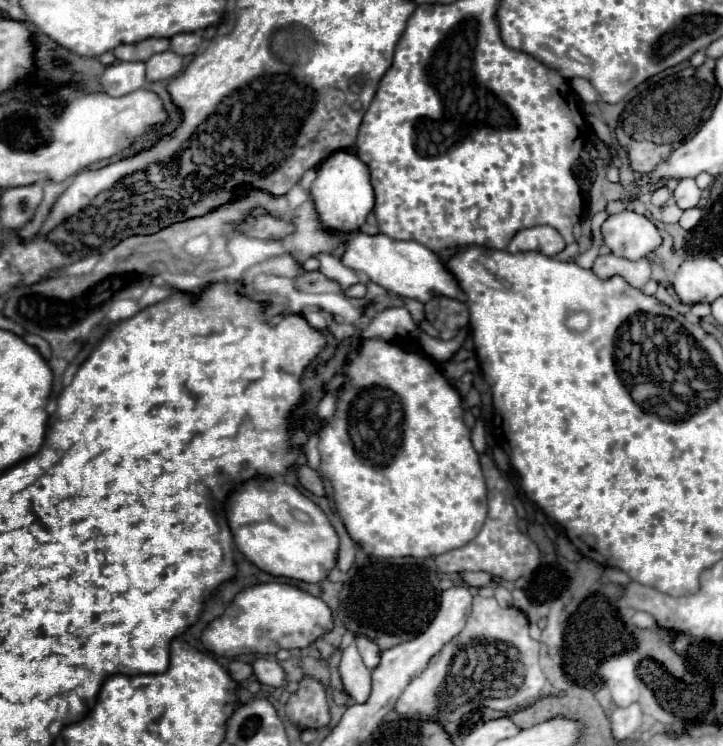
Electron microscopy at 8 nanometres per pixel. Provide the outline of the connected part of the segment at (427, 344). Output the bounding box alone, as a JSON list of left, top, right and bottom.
[418,328,466,362]

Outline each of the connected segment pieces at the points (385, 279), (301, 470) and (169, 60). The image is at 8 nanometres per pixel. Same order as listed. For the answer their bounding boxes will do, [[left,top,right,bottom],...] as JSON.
[[342,230,458,302],[298,466,326,496],[146,52,182,82]]

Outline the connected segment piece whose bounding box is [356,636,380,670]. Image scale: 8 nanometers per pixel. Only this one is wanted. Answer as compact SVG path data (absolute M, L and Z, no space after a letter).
M356 636L356 646L358 646L358 652L364 660L364 664L372 670L376 664L378 664L378 652L376 652L376 644L372 644L372 640L364 640L364 636Z

